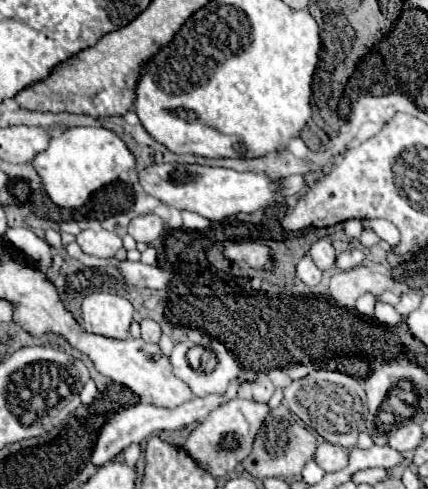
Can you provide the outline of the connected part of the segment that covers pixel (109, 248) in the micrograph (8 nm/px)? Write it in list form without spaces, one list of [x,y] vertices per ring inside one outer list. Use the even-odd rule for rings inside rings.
[[[85,229],[77,235],[77,243],[83,249],[83,253],[95,255],[95,257],[113,257],[121,249],[121,237],[107,231],[107,229]]]

